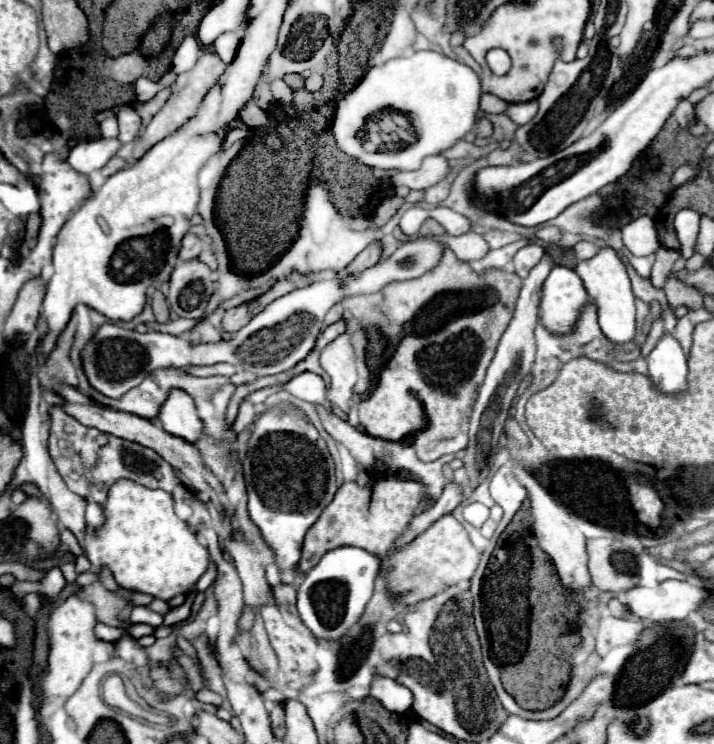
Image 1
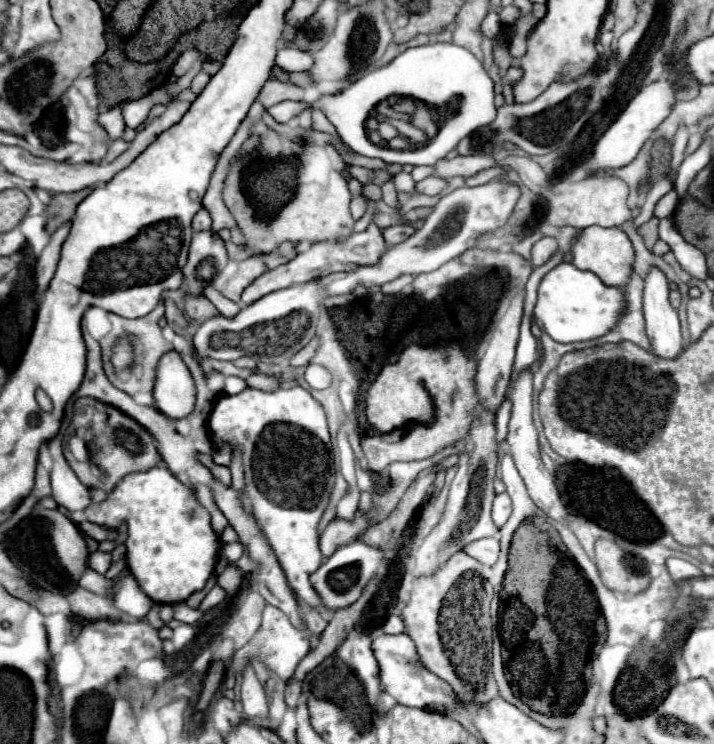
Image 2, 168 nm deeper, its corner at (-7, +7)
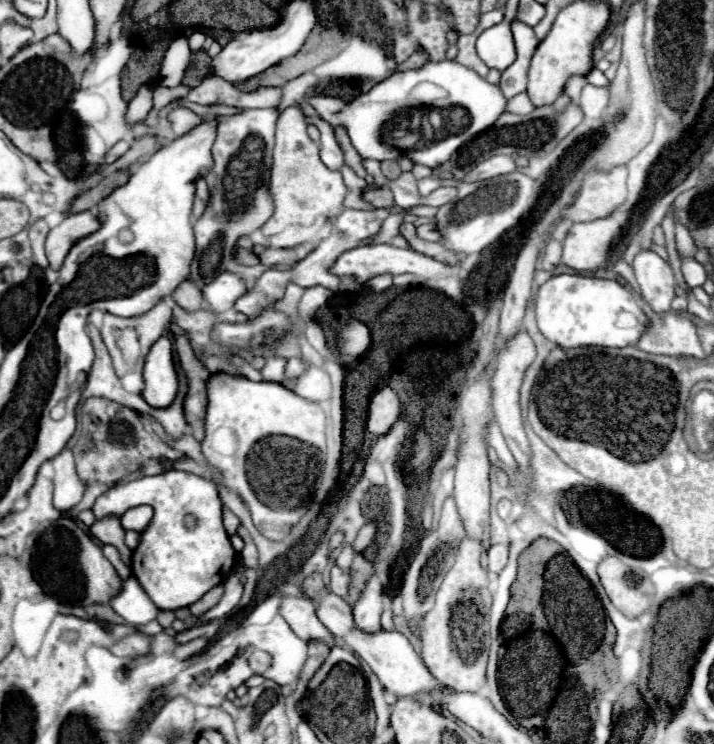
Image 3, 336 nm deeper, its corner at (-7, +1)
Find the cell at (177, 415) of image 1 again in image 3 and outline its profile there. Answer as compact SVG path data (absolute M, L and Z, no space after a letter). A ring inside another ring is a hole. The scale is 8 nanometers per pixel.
M161 338L153 344L145 370L145 392L143 398L153 408L167 408L173 404L177 392L179 392L179 378L173 364L173 350L169 338Z

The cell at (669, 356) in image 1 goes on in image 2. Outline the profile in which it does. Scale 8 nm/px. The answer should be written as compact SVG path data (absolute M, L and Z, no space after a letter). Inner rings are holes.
M651 266L645 276L643 310L653 352L661 358L677 358L683 350L681 326L677 310L669 302L669 282L657 266Z

